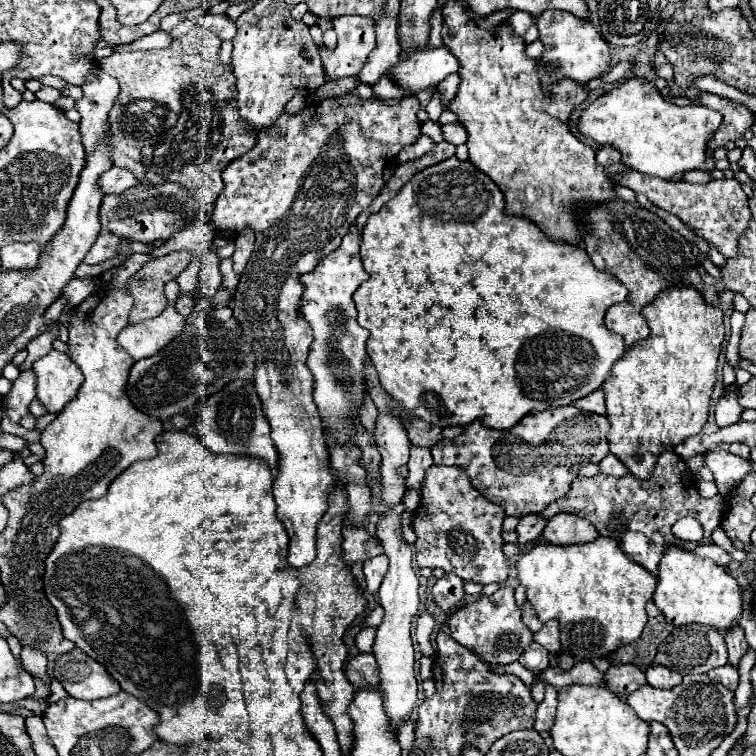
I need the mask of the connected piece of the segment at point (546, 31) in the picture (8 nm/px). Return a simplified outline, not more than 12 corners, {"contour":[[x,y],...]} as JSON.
{"contour":[[536,18],[546,92],[568,76],[586,84],[608,70],[610,46],[586,18]]}

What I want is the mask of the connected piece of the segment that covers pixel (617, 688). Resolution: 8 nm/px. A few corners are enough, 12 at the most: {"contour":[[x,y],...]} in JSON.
{"contour":[[634,664],[606,672],[606,684],[620,698],[646,686]]}

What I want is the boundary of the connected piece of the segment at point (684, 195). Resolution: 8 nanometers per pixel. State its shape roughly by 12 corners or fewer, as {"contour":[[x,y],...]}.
{"contour":[[636,170],[620,186],[736,256],[750,222],[738,180],[676,184]]}

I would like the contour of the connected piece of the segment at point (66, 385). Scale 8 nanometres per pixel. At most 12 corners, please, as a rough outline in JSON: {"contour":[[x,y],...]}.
{"contour":[[52,350],[34,362],[36,398],[60,414],[84,382],[68,354]]}

